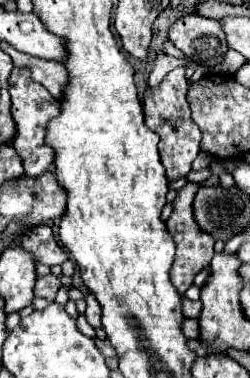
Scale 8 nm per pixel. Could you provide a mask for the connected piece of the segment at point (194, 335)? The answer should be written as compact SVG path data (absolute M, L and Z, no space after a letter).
M186 319L184 323L182 323L182 331L184 331L184 335L188 337L188 339L198 339L200 335L200 325L198 325L198 319Z

